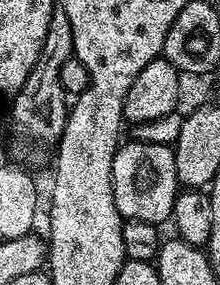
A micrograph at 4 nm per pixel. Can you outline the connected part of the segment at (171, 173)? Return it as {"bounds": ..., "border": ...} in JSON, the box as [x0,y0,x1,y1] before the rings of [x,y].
{"bounds":[113,141,181,225],"border":[[[138,141],[124,142],[113,157],[113,201],[124,220],[136,219],[156,225],[166,224],[171,217],[175,197],[181,184],[171,147]]]}

